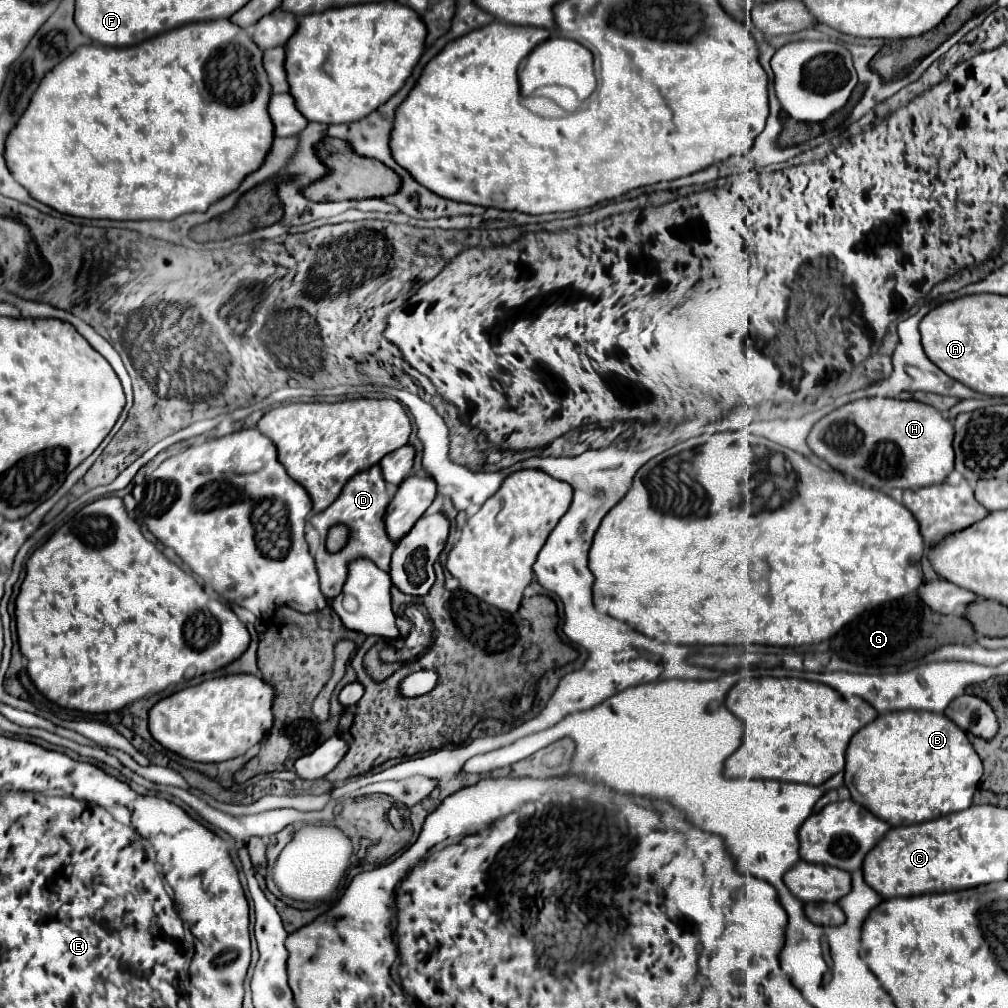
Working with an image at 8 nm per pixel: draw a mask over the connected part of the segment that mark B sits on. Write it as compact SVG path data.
M893 711L879 715L873 723L857 731L847 747L845 785L851 791L853 801L865 809L871 809L871 813L893 827L931 821L971 807L981 775L983 765L979 755L973 751L967 733L949 721L943 713Z

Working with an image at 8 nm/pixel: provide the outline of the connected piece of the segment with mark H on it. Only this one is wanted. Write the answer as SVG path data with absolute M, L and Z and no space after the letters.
M865 397L847 403L821 421L809 433L811 451L841 471L869 487L915 489L943 483L953 471L953 425L943 415L919 401L899 401L883 397Z

